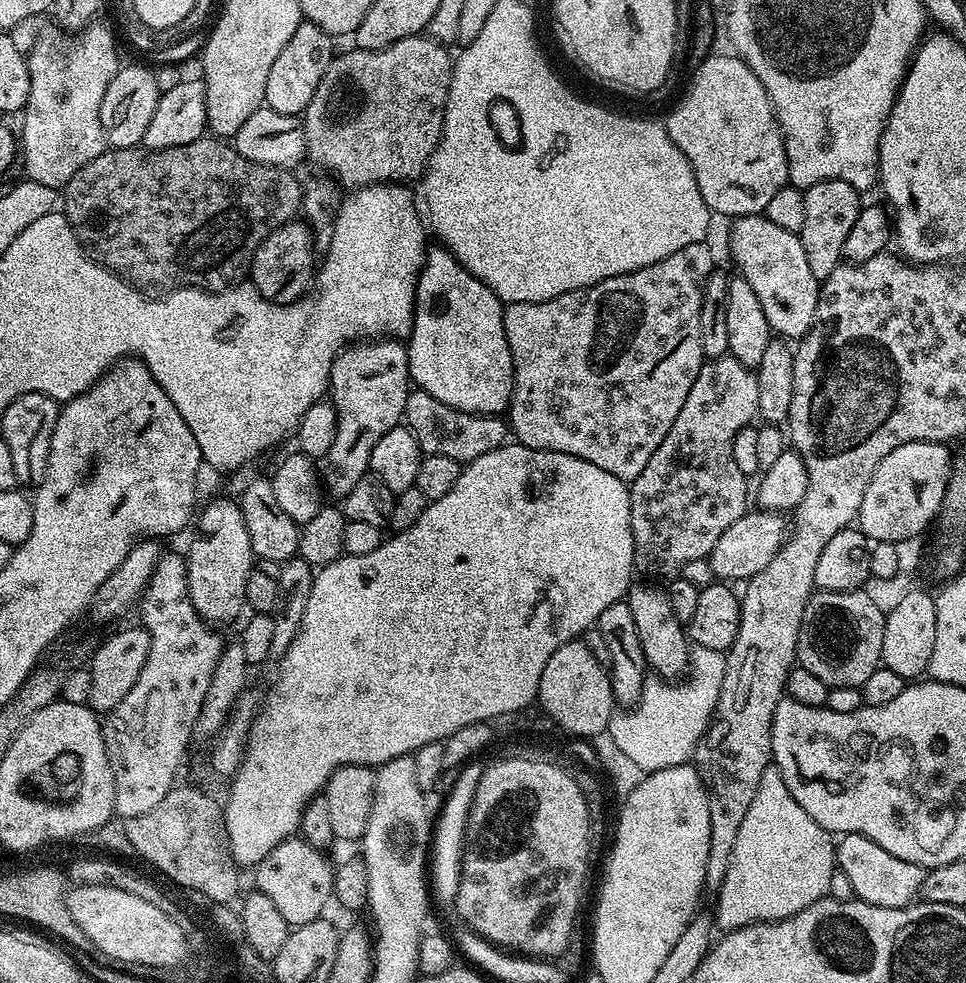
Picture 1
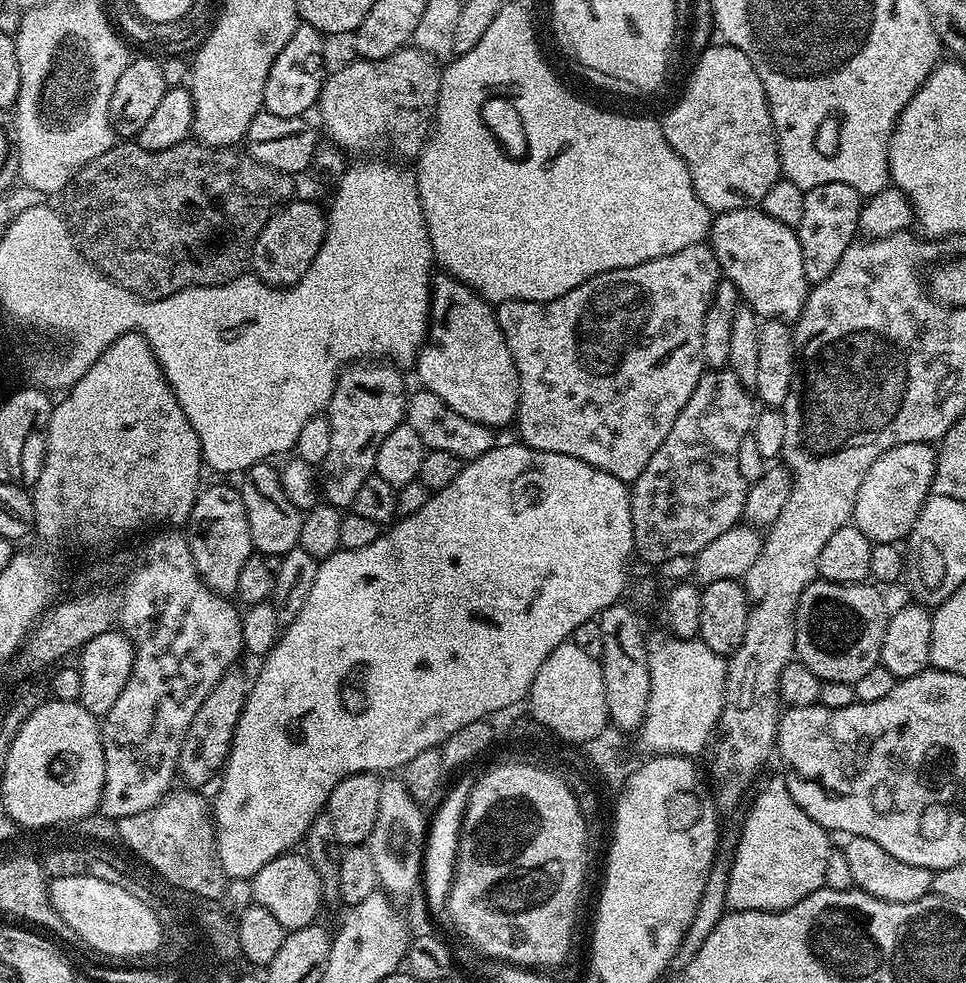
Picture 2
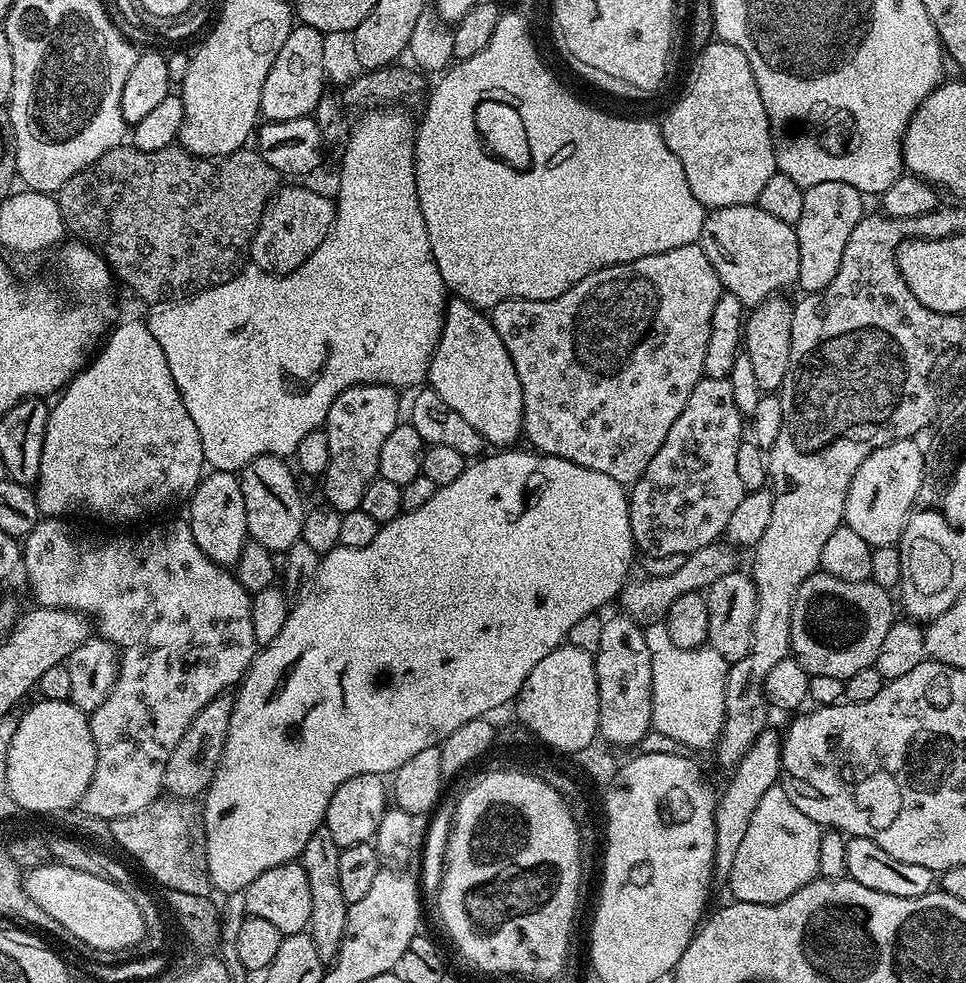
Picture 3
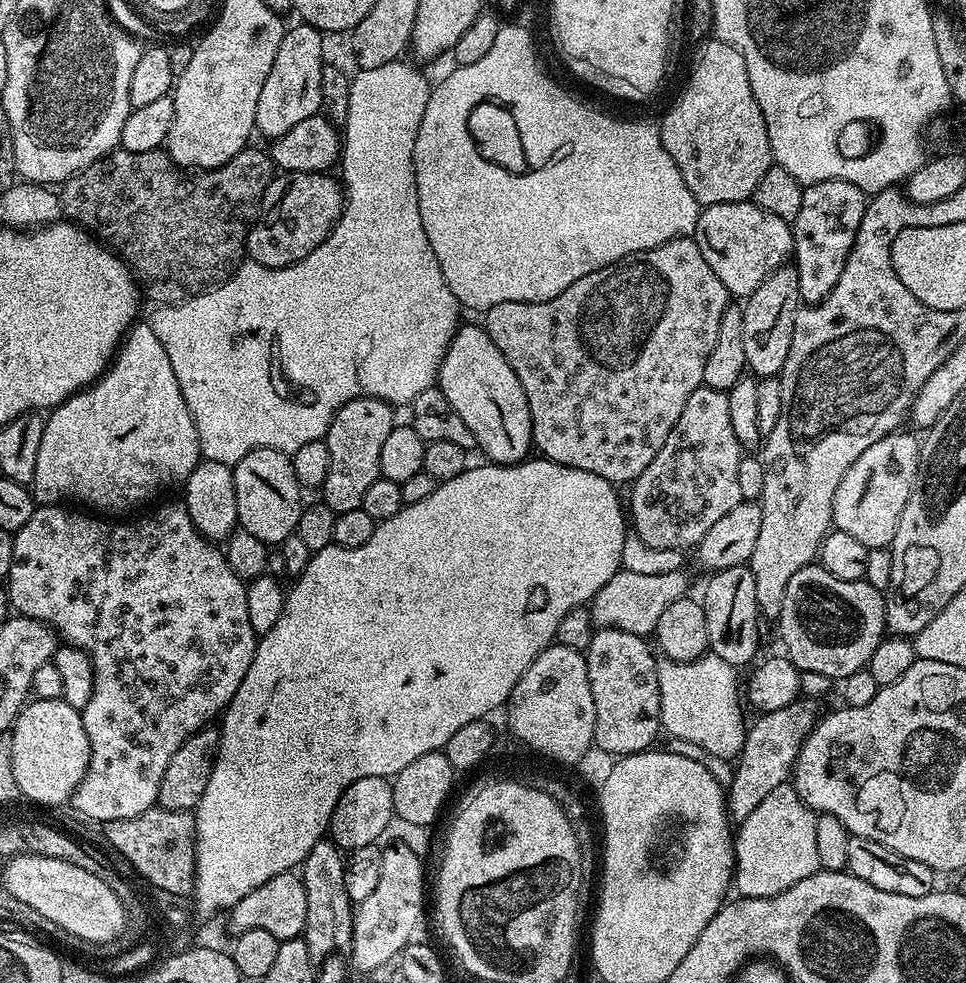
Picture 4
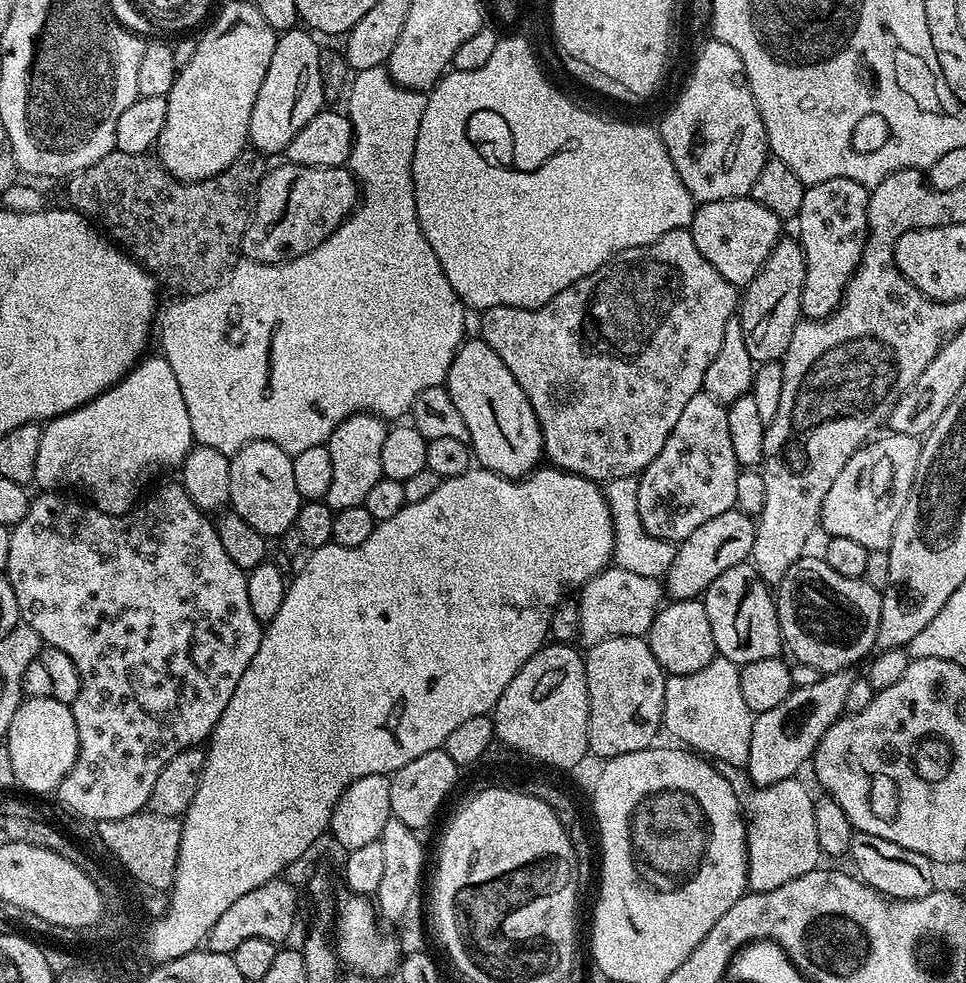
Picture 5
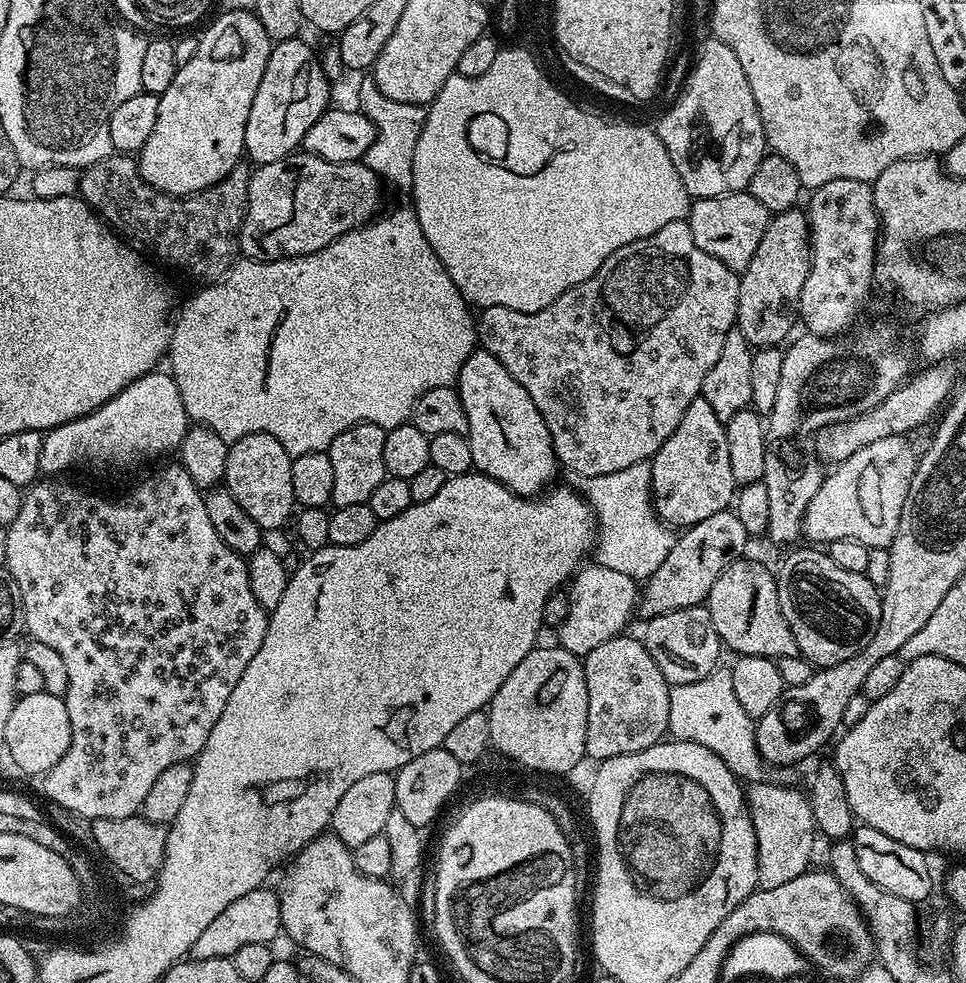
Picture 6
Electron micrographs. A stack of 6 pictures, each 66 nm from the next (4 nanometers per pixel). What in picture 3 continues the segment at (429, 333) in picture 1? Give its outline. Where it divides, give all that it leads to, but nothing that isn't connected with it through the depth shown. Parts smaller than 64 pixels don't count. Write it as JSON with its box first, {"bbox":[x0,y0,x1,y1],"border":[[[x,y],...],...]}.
{"bbox":[426,298,524,446],"border":[[[452,298],[445,303],[444,325],[426,380],[438,398],[450,410],[458,410],[489,445],[512,446],[516,439],[521,439],[524,403],[514,362],[510,362],[510,354],[506,354],[506,346],[502,346],[491,319],[470,302]]]}

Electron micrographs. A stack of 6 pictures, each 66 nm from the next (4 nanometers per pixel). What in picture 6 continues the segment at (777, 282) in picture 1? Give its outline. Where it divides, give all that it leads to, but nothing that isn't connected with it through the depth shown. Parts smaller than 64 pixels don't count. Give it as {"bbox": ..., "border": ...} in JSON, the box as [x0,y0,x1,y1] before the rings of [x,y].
{"bbox":[686,190,770,274],"border":[[[745,190],[714,198],[693,199],[686,219],[690,234],[694,234],[694,243],[739,274],[750,266],[750,258],[754,258],[754,250],[758,250],[758,242],[762,242],[762,234],[766,234],[770,214],[758,198]]]}

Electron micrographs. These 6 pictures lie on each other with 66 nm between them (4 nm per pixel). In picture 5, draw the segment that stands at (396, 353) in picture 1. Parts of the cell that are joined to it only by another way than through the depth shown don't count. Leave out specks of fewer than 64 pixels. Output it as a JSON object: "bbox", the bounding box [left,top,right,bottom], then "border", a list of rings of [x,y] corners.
{"bbox":[324,412,389,512],"border":[[[355,412],[334,429],[328,439],[328,449],[330,450],[331,481],[330,490],[326,490],[324,503],[329,504],[333,512],[350,510],[350,506],[358,506],[366,502],[366,493],[374,487],[374,482],[378,482],[383,476],[382,470],[382,442],[386,442],[386,434],[389,425],[379,416],[373,416],[371,412]]]}

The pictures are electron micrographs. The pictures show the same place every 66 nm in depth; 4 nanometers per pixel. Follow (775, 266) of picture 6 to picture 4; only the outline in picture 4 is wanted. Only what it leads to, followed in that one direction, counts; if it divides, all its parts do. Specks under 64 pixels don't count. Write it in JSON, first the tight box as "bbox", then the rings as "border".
{"bbox":[742,267,802,378],"border":[[[796,267],[775,268],[762,282],[762,286],[746,297],[742,307],[742,346],[746,350],[747,371],[760,378],[779,377],[782,366],[786,366],[786,354],[790,354],[794,318],[802,307]]]}

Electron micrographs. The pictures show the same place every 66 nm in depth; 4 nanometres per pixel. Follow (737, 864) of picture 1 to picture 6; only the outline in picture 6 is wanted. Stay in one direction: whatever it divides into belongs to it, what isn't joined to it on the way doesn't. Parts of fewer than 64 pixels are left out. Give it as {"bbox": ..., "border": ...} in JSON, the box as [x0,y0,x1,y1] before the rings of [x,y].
{"bbox":[747,782,818,888],"border":[[[756,782],[747,789],[748,813],[754,826],[758,846],[757,885],[762,888],[783,886],[803,872],[809,871],[812,847],[818,841],[818,829],[814,822],[812,801],[800,793],[796,786],[771,782]]]}

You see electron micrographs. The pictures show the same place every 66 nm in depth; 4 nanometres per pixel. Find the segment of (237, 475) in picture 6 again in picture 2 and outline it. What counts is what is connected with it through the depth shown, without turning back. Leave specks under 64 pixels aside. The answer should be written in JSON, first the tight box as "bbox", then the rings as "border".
{"bbox":[238,462,304,558],"border":[[[268,462],[255,464],[243,473],[241,480],[244,481],[239,481],[238,487],[242,502],[246,506],[246,518],[250,522],[253,549],[269,558],[279,558],[299,545],[304,518],[301,509],[296,508],[290,498],[286,498],[280,473],[275,467],[272,469],[272,466]]]}

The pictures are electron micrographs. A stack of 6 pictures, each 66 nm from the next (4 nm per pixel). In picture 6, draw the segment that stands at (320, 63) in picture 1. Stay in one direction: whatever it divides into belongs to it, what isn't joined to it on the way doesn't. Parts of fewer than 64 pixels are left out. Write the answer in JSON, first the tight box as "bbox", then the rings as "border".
{"bbox":[246,38,330,166],"border":[[[304,38],[273,43],[266,74],[262,74],[262,82],[258,82],[258,94],[254,94],[254,106],[250,106],[250,118],[246,118],[247,159],[259,166],[278,162],[297,151],[303,145],[306,130],[310,130],[329,107],[328,87],[330,81],[323,76],[317,49],[311,48]]]}

